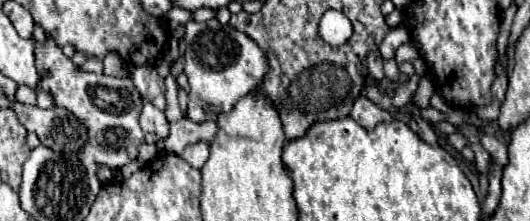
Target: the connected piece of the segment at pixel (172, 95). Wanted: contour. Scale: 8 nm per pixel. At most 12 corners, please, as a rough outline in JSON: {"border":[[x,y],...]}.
{"border":[[172,72],[166,84],[166,118],[180,120],[184,114],[178,106],[178,82]]}

